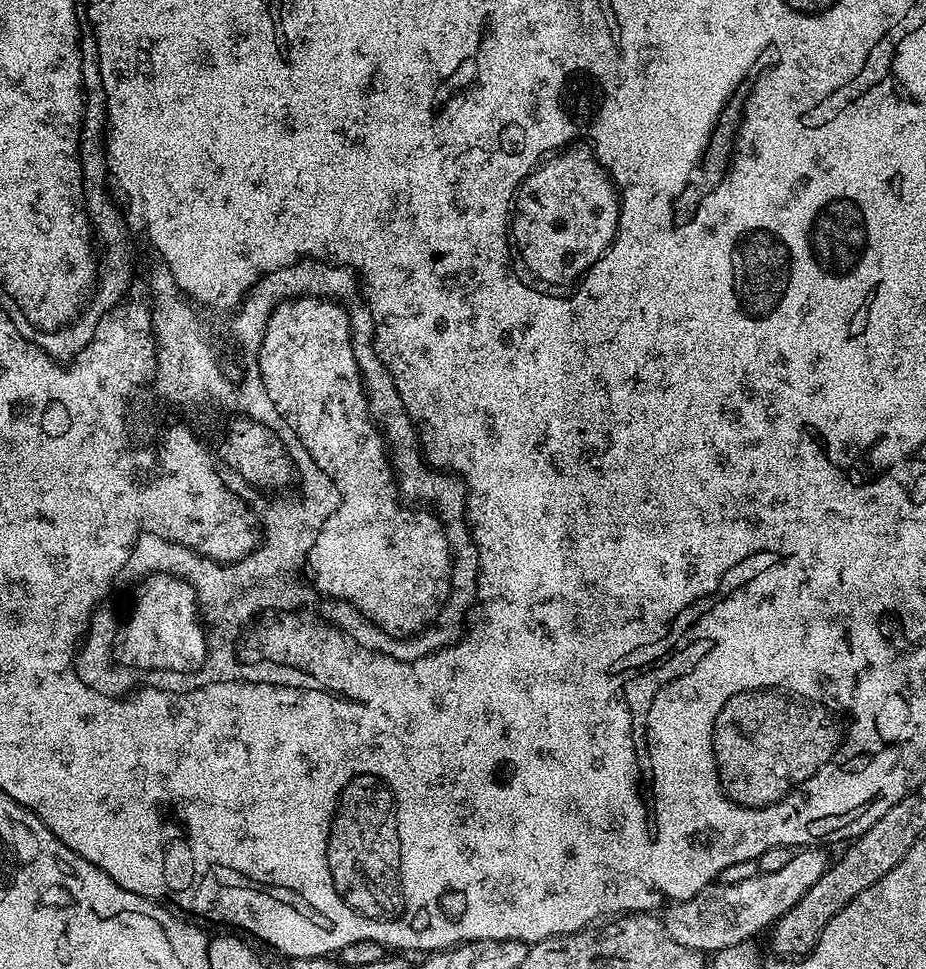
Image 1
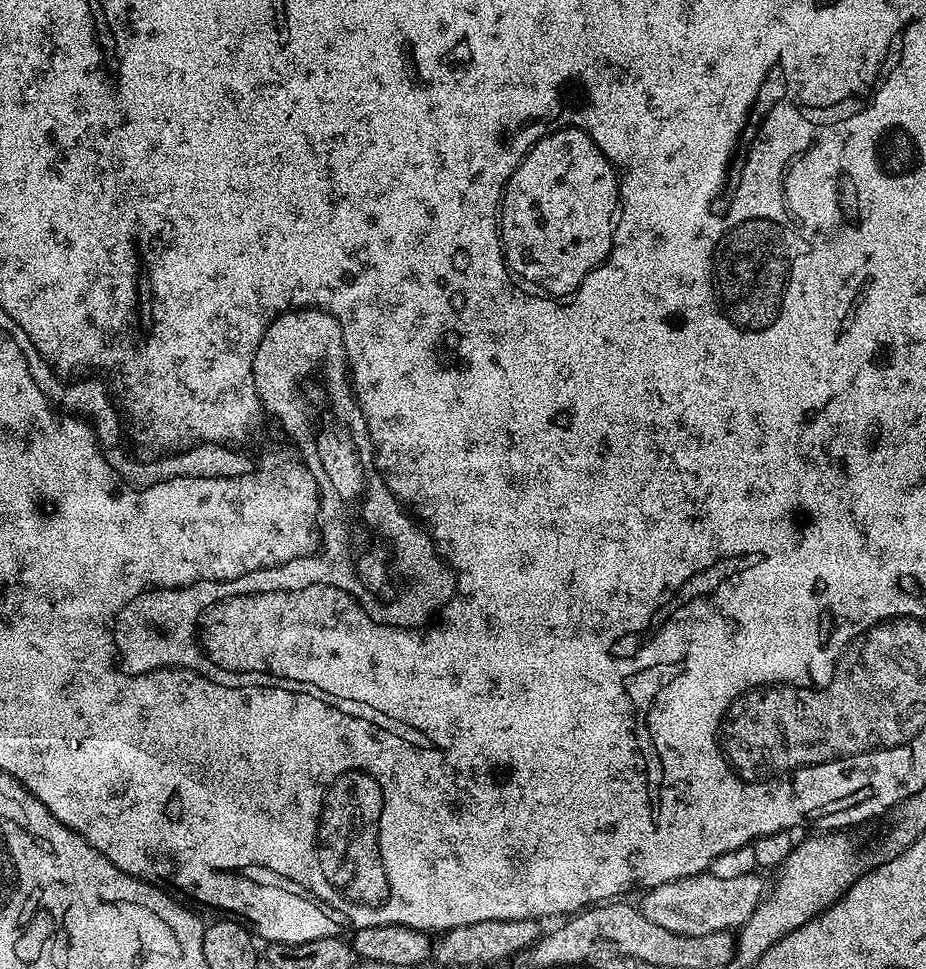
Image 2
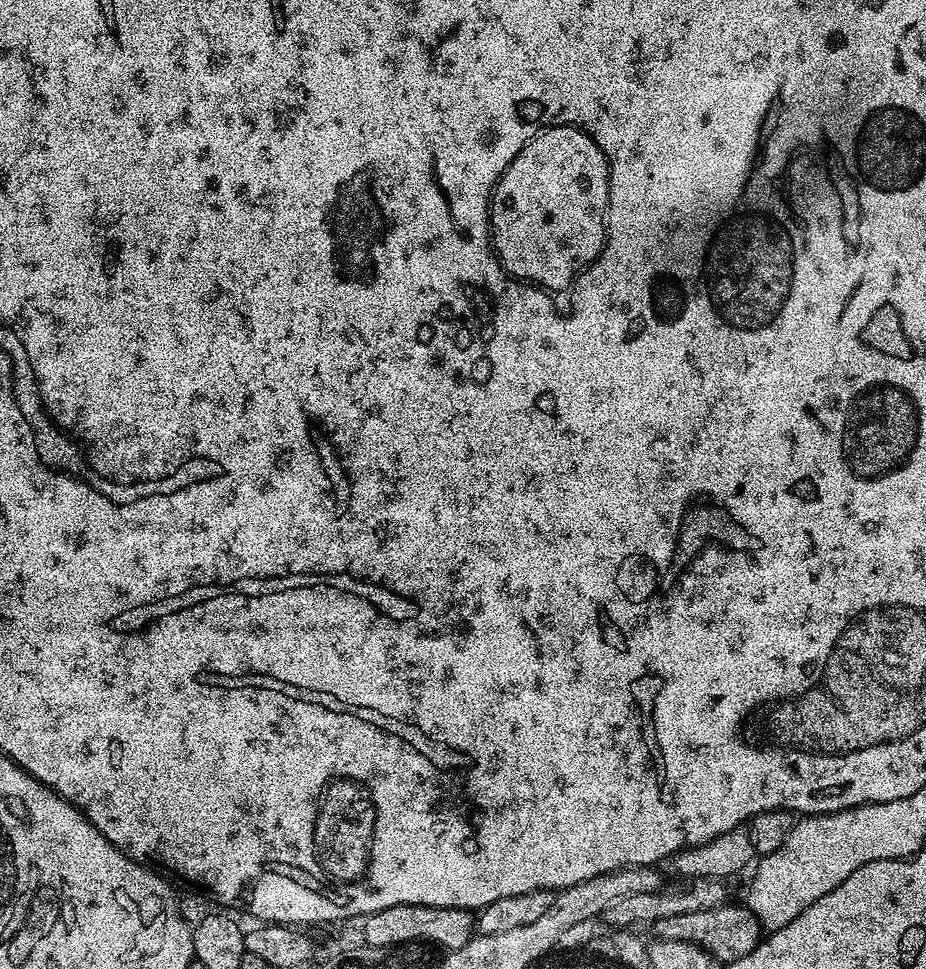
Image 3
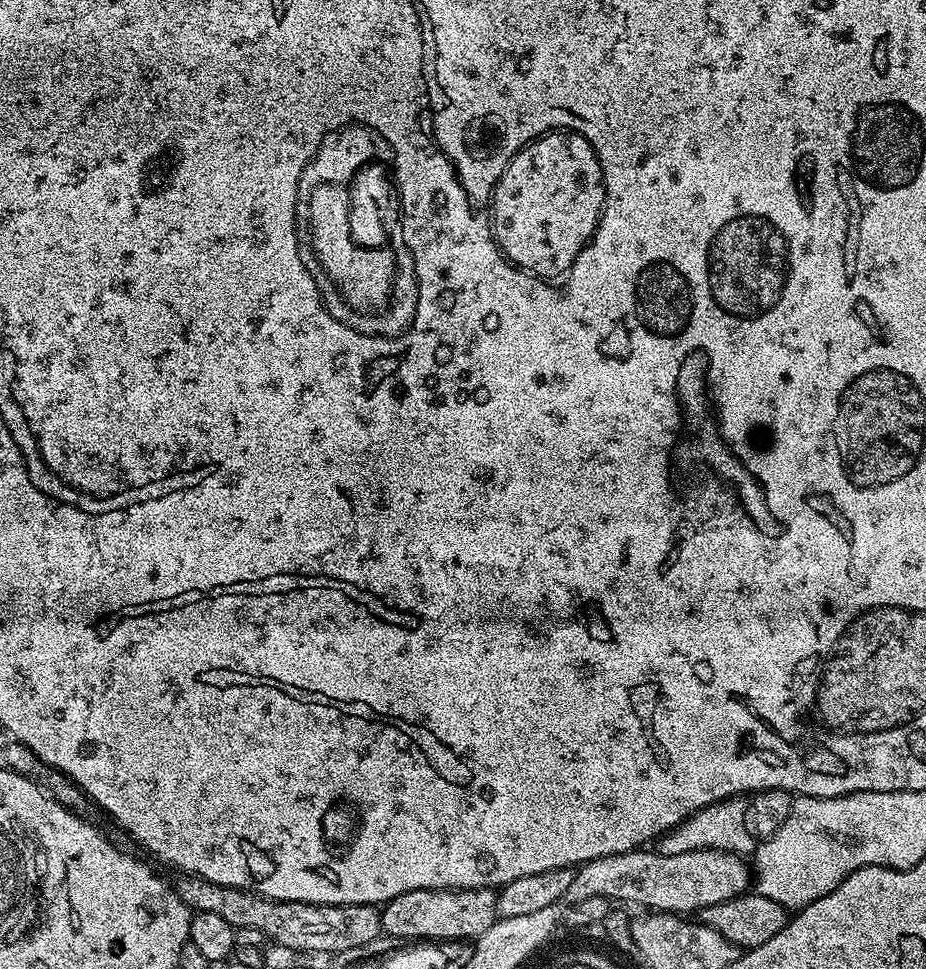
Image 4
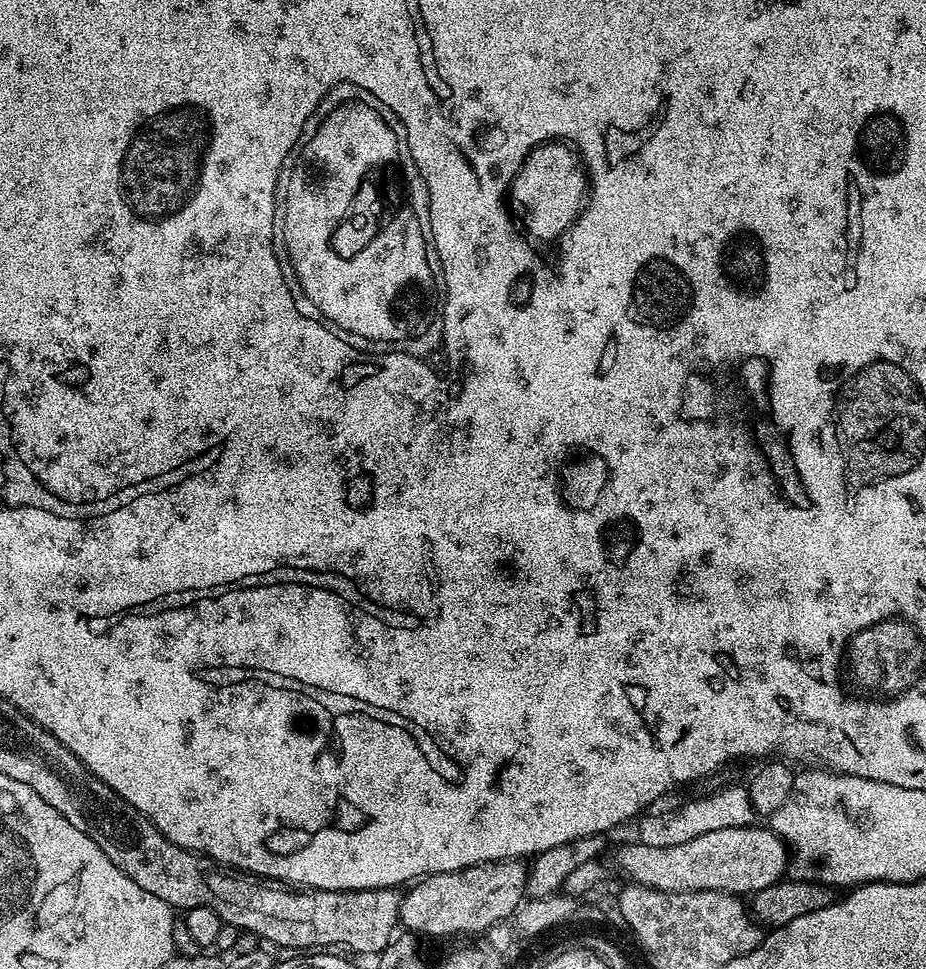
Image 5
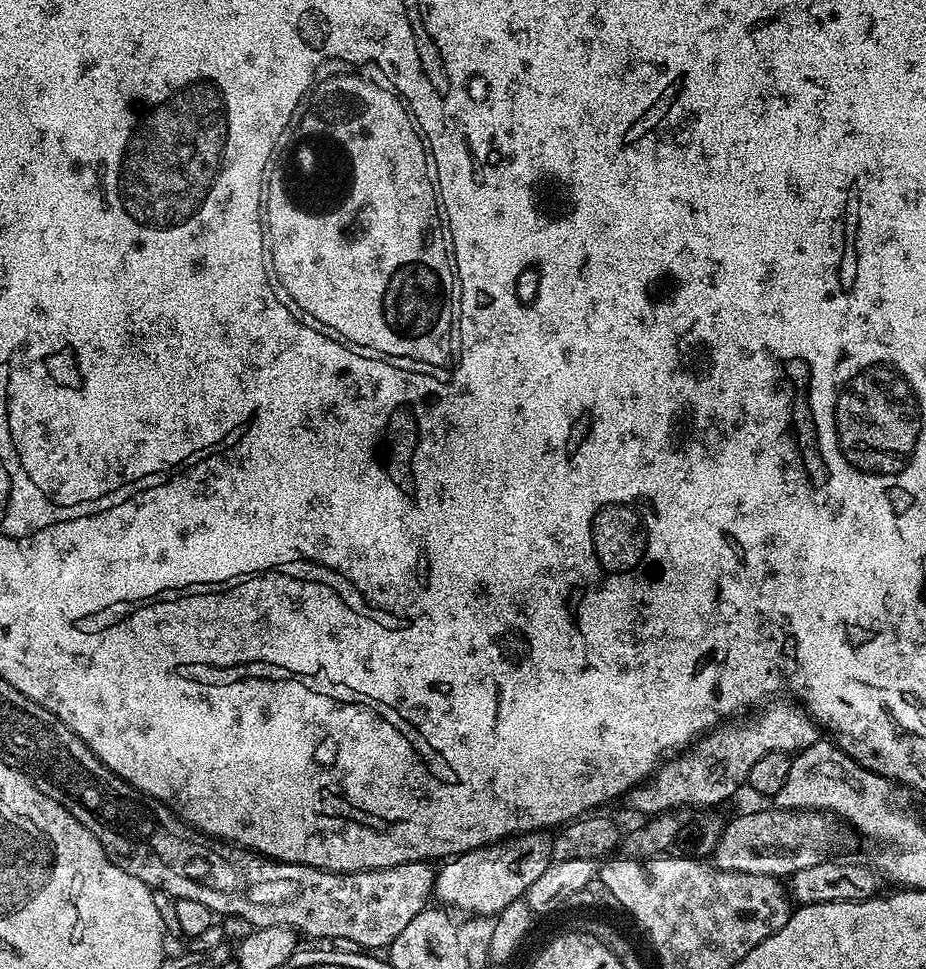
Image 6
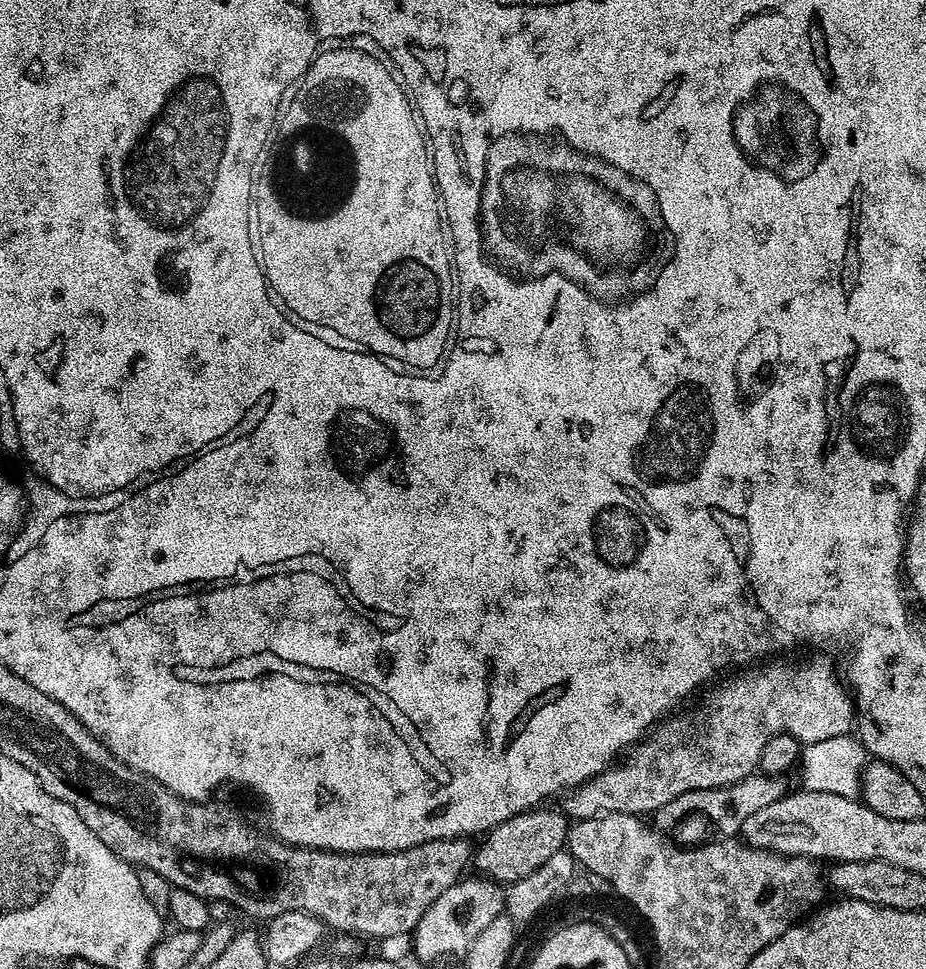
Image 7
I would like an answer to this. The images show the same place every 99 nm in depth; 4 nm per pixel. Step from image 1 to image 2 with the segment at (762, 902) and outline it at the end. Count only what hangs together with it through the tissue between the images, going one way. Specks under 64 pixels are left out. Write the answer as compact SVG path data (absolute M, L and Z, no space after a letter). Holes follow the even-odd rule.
M707 872L671 880L645 891L638 907L646 919L672 933L697 937L714 932L732 932L749 920L750 914L763 900L766 883L758 875L753 872L723 879Z

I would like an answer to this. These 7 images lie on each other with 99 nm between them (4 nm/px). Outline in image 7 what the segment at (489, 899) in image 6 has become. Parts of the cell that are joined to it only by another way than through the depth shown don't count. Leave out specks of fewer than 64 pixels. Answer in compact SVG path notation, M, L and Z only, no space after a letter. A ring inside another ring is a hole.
M552 806L532 808L514 818L506 818L498 826L491 828L479 841L474 852L474 868L479 875L496 881L497 884L511 886L517 884L526 874L534 874L538 866L554 858L554 854L565 851L568 843L569 817L563 811L556 812Z

